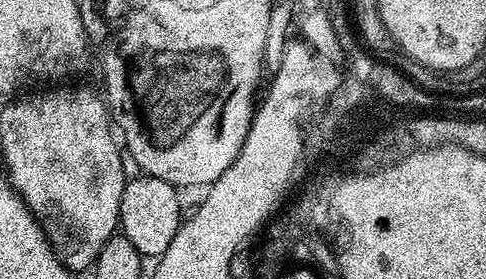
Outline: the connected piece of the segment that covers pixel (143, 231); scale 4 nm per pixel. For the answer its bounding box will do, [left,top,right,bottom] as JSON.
[120,174,183,260]

